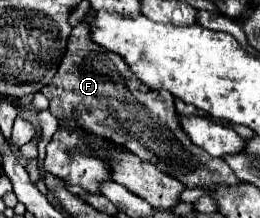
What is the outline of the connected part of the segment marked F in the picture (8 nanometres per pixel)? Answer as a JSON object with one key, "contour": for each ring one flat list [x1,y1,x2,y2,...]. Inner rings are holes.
{"contour":[[79,23,69,35,67,53,57,71,57,85,47,85,45,89,41,89,41,93,51,101,49,111,57,119,73,119,85,131,127,147,131,153,135,153,137,157,149,163,155,163,159,171,165,171,167,175,179,179,187,187,213,187,221,183,225,185,241,183,223,159,215,159,207,151,201,151,201,147,193,145,189,137,181,131,181,125,177,121,177,111,175,111,175,99,169,95,169,91,149,91,149,87,145,87,129,71,129,67,125,67,125,61,119,55,113,55,103,47,97,47,95,43,91,43,89,27,85,27,85,23]]}

